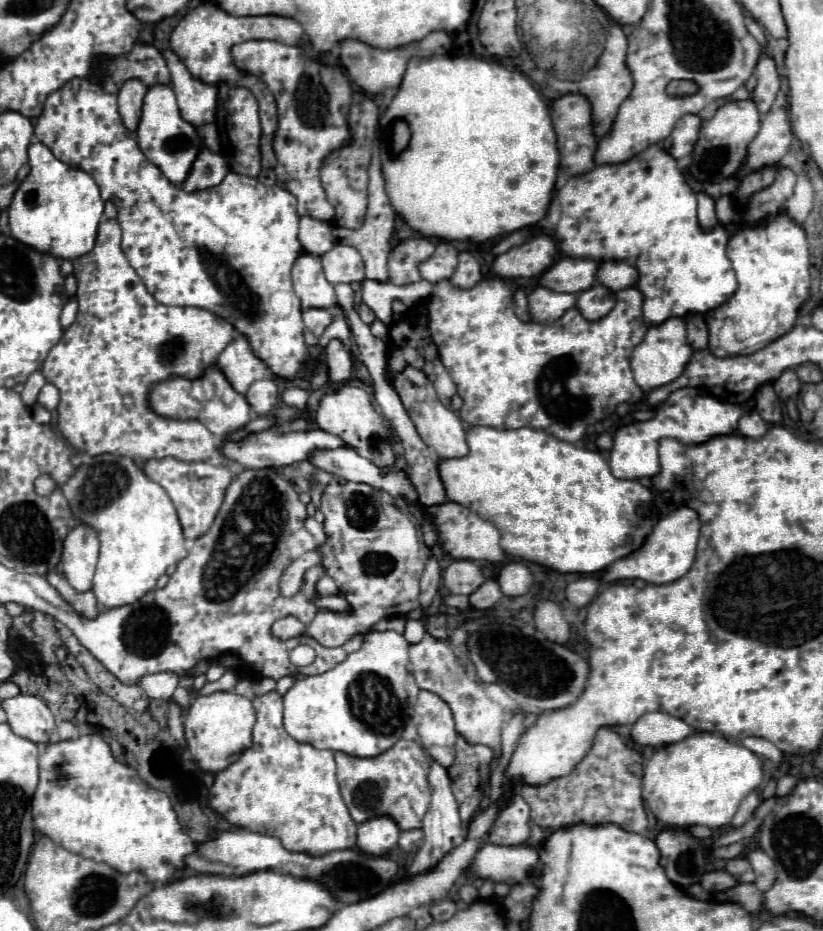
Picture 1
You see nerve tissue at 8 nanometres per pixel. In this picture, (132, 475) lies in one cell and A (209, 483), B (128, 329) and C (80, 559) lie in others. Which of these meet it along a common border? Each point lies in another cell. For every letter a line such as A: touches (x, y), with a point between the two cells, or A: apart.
A: touches (170, 499)
B: touches (118, 455)
C: touches (98, 541)

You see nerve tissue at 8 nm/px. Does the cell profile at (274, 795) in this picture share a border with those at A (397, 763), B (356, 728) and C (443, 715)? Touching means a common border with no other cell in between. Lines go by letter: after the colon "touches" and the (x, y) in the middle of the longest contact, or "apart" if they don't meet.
A: touches (340, 791)
B: touches (296, 739)
C: apart

